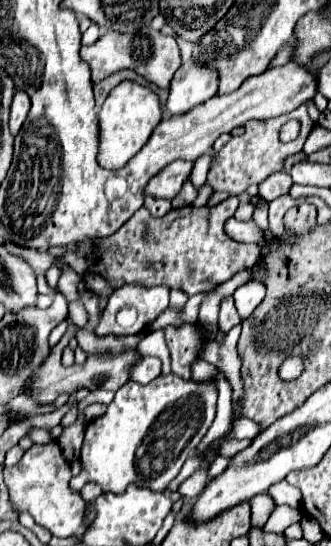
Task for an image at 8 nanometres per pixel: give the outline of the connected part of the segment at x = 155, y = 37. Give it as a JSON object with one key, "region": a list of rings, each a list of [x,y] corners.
{"region":[[[144,28],[138,34],[120,34],[120,32],[108,32],[100,36],[94,44],[82,46],[80,56],[90,64],[92,70],[92,82],[100,82],[102,78],[114,74],[122,68],[134,68],[138,74],[142,74],[148,82],[154,82],[160,88],[168,88],[174,72],[180,68],[182,58],[176,44],[176,36],[162,34],[154,28]]]}

